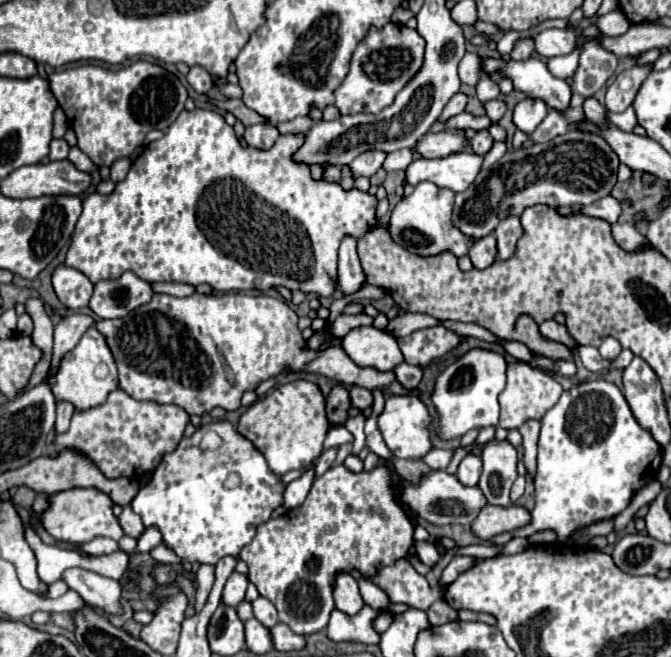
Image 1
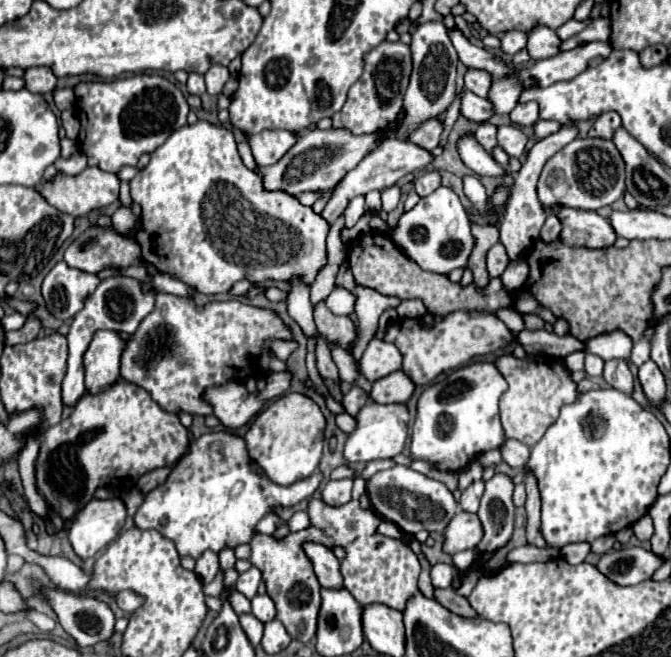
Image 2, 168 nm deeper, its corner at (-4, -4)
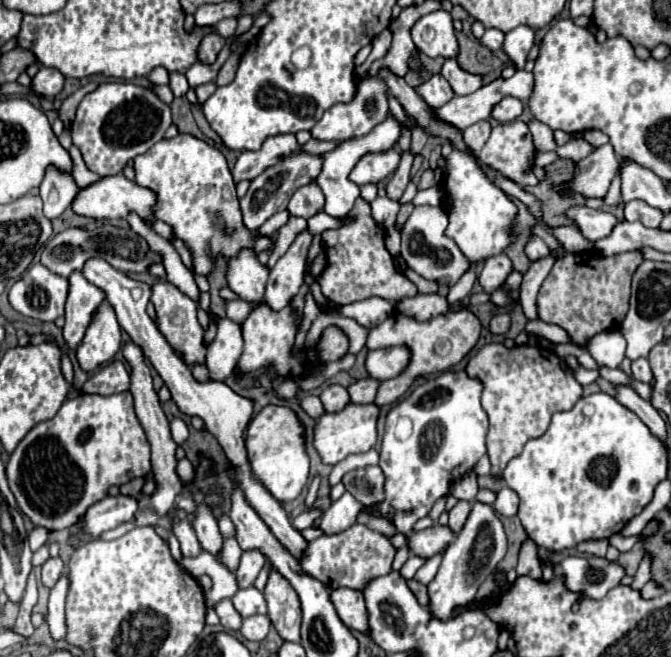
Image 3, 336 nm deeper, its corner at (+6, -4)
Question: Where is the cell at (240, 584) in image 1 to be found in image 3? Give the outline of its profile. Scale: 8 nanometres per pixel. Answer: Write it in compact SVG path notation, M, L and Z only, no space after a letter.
M259 550L243 552L243 556L241 556L241 564L239 564L237 572L235 572L239 588L249 588L249 586L253 586L257 574L259 574L261 568L265 566L265 562L267 562L267 558L265 558Z

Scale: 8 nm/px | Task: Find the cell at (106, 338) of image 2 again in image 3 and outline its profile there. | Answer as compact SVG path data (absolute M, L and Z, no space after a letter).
M101 308L87 334L77 348L77 362L81 370L93 372L103 362L109 362L121 348L121 326L113 314L113 308Z

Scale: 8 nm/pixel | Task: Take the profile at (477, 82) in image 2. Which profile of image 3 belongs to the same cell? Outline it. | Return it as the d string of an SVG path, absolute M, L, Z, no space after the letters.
M455 58L445 60L441 76L451 84L453 92L459 94L459 96L475 92L477 88L481 88L481 84L483 84L483 80L485 80L485 76L481 76L481 74L471 74L471 72L467 72L467 70L463 70L463 68L457 64Z

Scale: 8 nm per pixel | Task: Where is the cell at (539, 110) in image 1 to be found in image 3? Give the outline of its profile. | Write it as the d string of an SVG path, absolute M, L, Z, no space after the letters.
M507 96L493 108L491 116L497 122L513 122L513 120L517 120L521 116L521 112L523 112L523 102L519 98Z

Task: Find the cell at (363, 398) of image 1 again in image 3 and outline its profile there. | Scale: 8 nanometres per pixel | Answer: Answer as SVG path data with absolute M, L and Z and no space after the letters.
M329 386L321 394L321 402L323 402L327 412L343 410L349 404L349 392L343 386Z

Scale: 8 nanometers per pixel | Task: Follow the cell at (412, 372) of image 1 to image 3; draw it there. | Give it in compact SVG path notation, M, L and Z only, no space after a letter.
M365 378L365 380L357 380L349 386L349 396L351 402L355 404L371 404L373 398L377 396L377 386L381 382L375 378Z

